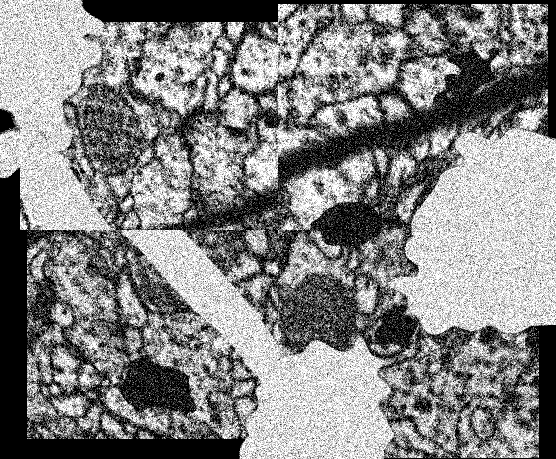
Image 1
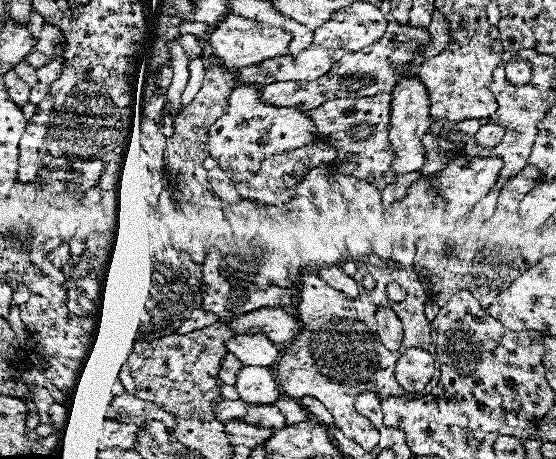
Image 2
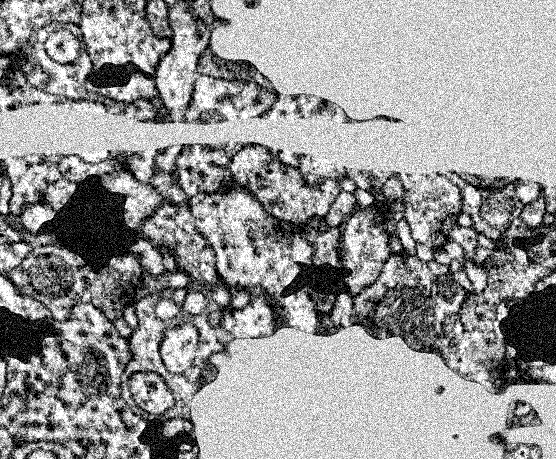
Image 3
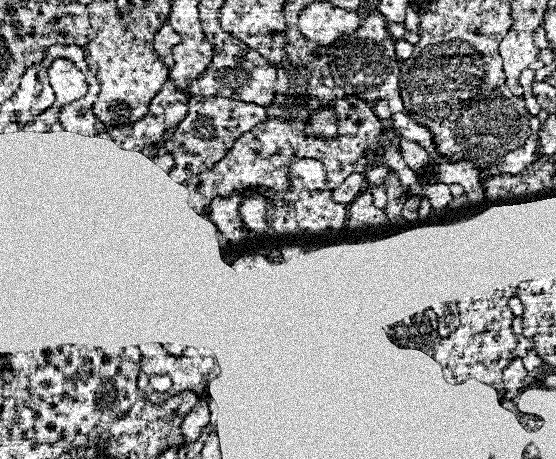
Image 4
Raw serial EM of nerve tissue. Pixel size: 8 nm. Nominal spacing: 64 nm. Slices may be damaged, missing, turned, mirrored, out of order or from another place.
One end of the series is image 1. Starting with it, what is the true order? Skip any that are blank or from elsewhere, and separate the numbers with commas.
1, 2, 3, 4

